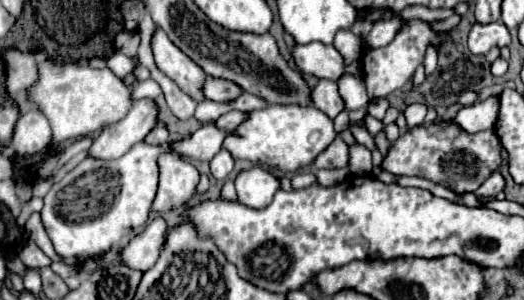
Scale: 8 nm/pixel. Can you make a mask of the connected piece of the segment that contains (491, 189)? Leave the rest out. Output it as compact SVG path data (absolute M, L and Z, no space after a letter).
M493 171L493 175L489 175L489 179L485 179L485 183L475 193L489 199L489 197L495 197L497 193L501 193L503 187L505 187L505 179L501 177L501 173Z

